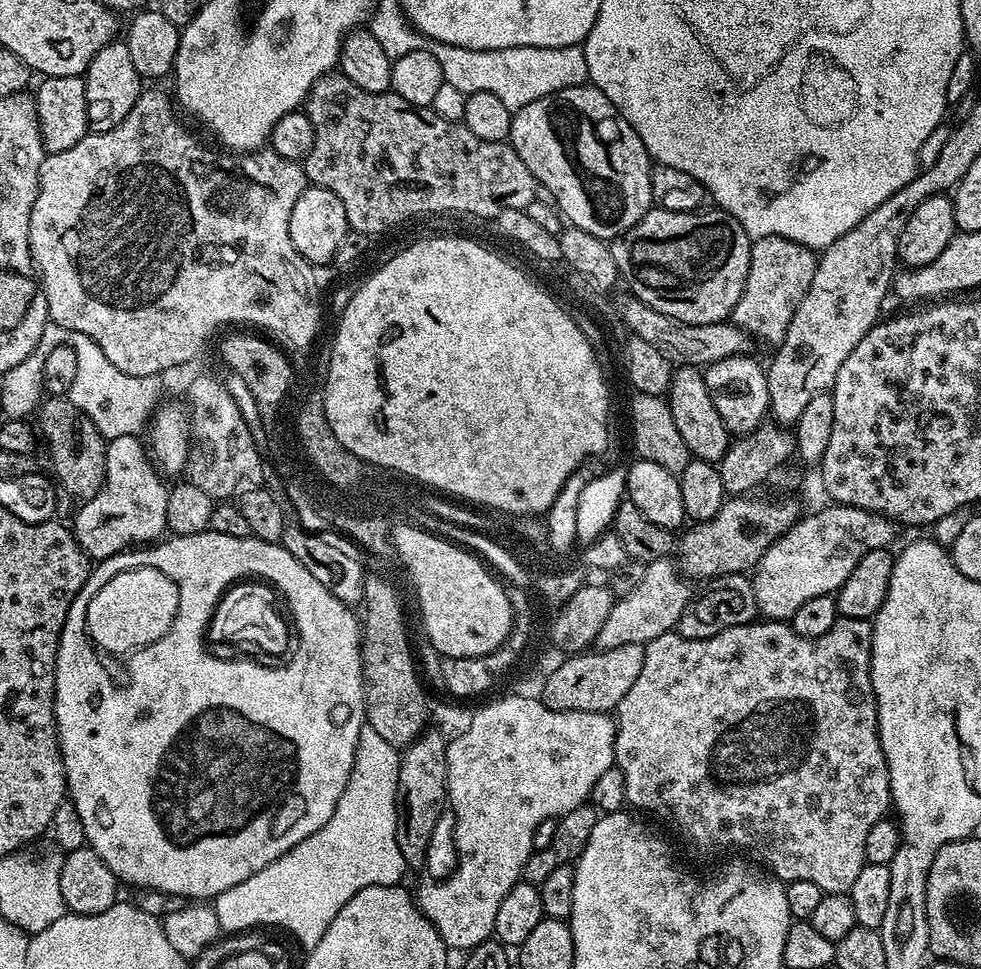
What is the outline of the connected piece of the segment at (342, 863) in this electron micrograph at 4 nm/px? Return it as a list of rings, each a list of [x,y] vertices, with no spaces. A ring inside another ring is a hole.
[[[365,726],[360,731],[358,746],[354,754],[354,766],[348,775],[346,790],[342,790],[342,798],[338,798],[338,806],[330,814],[330,822],[322,826],[322,830],[314,830],[310,838],[298,842],[282,858],[270,862],[258,874],[246,878],[246,882],[238,882],[230,890],[215,897],[214,907],[218,914],[221,933],[240,932],[243,928],[256,928],[259,924],[277,924],[285,928],[304,950],[318,946],[322,934],[334,922],[338,910],[358,894],[358,890],[366,890],[366,886],[390,886],[403,881],[406,865],[402,858],[402,850],[398,850],[396,837],[396,791],[398,790],[398,770],[401,753],[386,738],[381,738],[373,728]]]

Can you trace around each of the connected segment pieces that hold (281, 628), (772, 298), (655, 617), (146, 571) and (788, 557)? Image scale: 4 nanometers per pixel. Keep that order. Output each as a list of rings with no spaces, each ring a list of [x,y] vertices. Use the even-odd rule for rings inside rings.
[[[237,582],[233,584],[221,596],[211,620],[208,621],[207,639],[211,643],[213,640],[216,644],[245,644],[248,648],[261,648],[268,656],[276,656],[284,651],[287,653],[290,624],[282,608],[280,613],[276,600],[278,601],[277,593],[267,583]]]
[[[758,236],[752,240],[750,266],[746,274],[744,292],[738,298],[730,317],[734,323],[757,341],[765,340],[769,346],[782,342],[790,326],[790,318],[798,310],[810,282],[814,282],[817,253],[790,238]]]
[[[675,559],[649,560],[645,568],[645,577],[634,592],[619,597],[613,603],[606,622],[602,624],[602,630],[596,635],[597,649],[614,650],[618,646],[645,645],[654,638],[673,631],[679,625],[688,601],[693,599],[693,585],[680,571]]]
[[[156,567],[131,568],[107,580],[86,607],[89,641],[110,654],[130,654],[162,639],[177,614],[178,584]]]
[[[845,504],[828,507],[832,508],[801,515],[795,526],[769,546],[757,562],[750,579],[761,617],[788,622],[810,598],[839,592],[860,559],[870,550],[888,548],[892,535],[898,531],[893,521],[876,512],[847,508]]]

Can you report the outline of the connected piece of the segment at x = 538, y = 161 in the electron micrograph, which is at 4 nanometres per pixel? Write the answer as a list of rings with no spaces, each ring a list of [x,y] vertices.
[[[595,86],[563,88],[546,98],[538,98],[534,102],[530,102],[530,106],[522,106],[512,117],[512,129],[508,135],[508,140],[513,150],[518,154],[518,158],[522,158],[522,162],[526,162],[526,166],[537,185],[543,191],[545,188],[549,192],[547,195],[554,201],[565,221],[571,227],[586,230],[586,234],[594,234],[598,238],[609,242],[615,241],[624,233],[630,231],[653,207],[652,191],[650,190],[650,174],[652,173],[653,161],[649,157],[646,146],[642,146],[642,138],[638,138],[638,134],[634,134],[630,122],[626,122],[626,118],[622,118],[622,114],[618,114],[618,110],[612,105],[610,98],[606,98],[606,94],[599,92]]]

